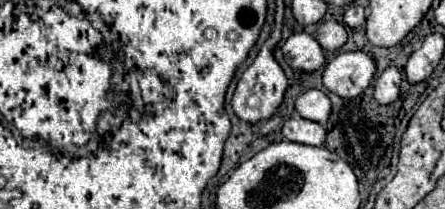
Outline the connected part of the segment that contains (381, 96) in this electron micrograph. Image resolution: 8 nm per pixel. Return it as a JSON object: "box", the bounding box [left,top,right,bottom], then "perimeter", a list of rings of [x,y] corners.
{"box":[374,66,400,104],"perimeter":[[[390,66],[382,72],[374,86],[374,98],[380,104],[392,104],[400,94],[400,72],[396,66]]]}

